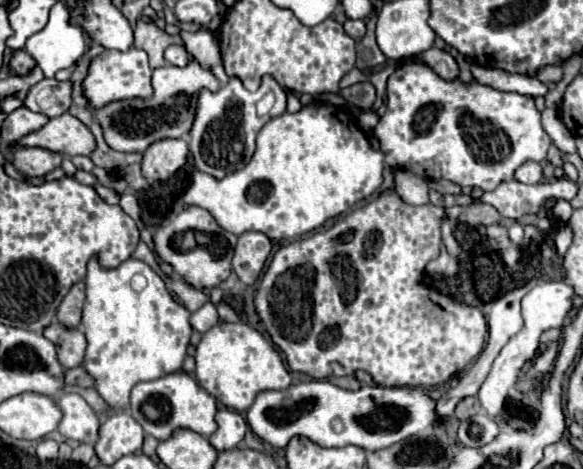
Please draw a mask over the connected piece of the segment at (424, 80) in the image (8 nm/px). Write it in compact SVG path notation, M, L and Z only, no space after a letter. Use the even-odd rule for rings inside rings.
M422 62L402 64L388 78L386 112L374 128L374 136L380 142L388 166L420 174L426 180L446 178L462 188L480 188L484 192L494 190L500 182L512 180L520 164L528 160L546 160L546 152L552 144L550 136L542 128L540 112L532 96L500 92L492 86L480 84L476 78L470 82L462 82L460 78L444 80Z

